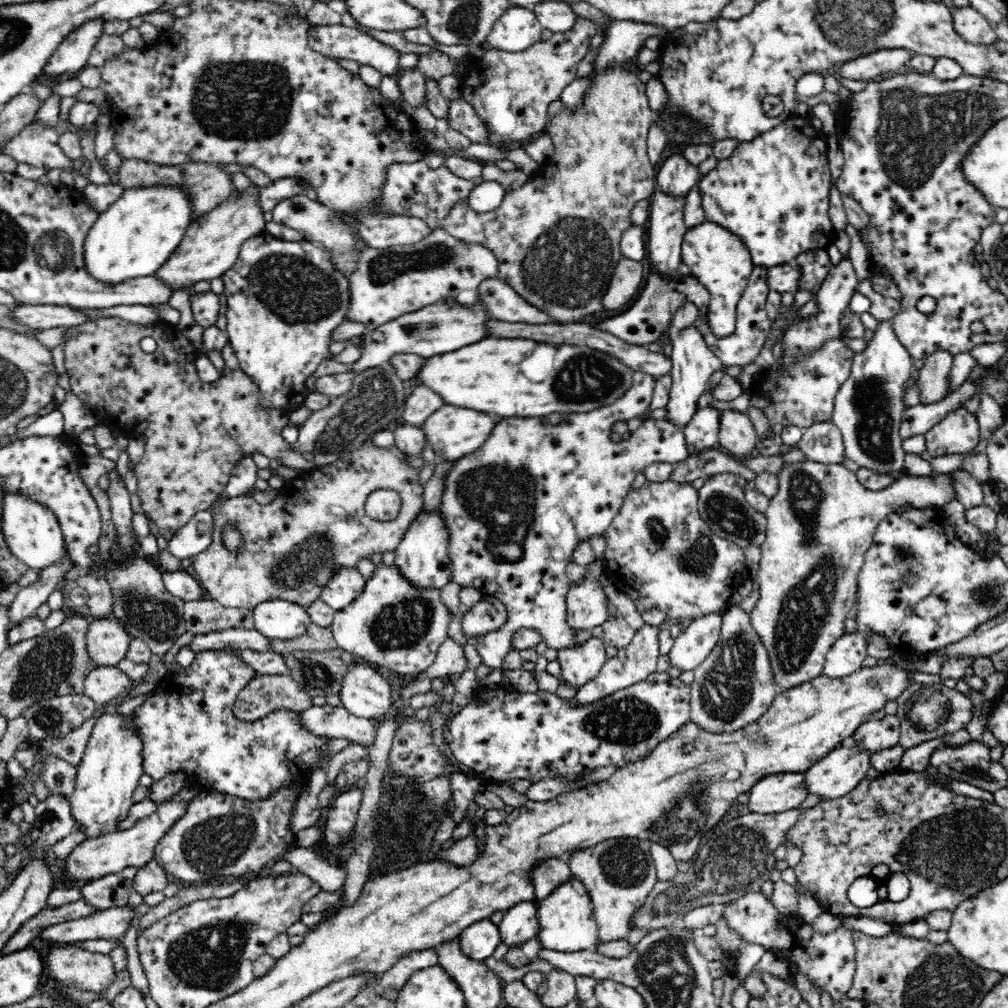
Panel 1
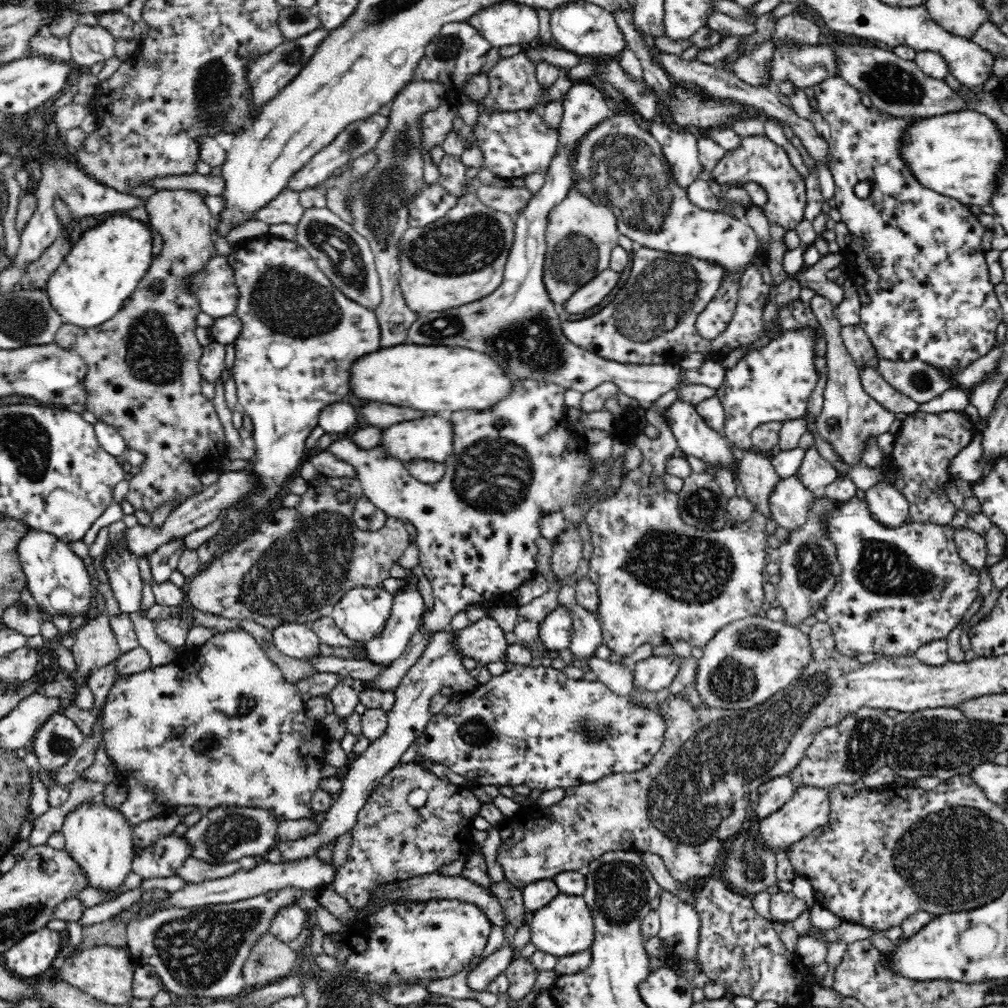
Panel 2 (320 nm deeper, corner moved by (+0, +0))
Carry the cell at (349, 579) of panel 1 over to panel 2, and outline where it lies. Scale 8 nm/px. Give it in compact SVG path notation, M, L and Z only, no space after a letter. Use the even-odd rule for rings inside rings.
M354 587L342 595L342 598L333 606L330 615L344 635L364 644L376 638L386 628L393 604L394 595L384 587Z

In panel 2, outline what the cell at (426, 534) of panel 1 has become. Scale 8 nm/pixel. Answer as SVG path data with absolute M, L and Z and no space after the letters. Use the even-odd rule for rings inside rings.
M412 575L404 580L406 587L394 595L386 628L376 638L364 643L365 658L374 664L388 666L402 656L426 608Z

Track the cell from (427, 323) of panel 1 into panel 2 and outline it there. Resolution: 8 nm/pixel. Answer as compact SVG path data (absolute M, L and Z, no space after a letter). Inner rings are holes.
M589 79L575 82L561 103L563 116L558 129L563 147L550 163L542 188L513 217L515 237L506 261L502 284L480 302L466 303L466 306L454 310L419 313L409 328L409 342L424 346L462 346L478 350L482 354L490 354L490 358L494 358L500 366L506 366L516 380L554 383L565 390L584 393L604 382L613 382L624 394L635 399L640 408L654 408L663 394L685 384L684 369L673 364L622 364L577 347L563 333L562 306L550 300L544 286L548 219L552 210L564 201L569 189L572 189L572 148L576 146L578 138L608 118L609 104L599 86Z

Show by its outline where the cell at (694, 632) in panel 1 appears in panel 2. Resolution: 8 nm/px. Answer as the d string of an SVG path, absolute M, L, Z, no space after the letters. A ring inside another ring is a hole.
M652 655L638 661L633 670L633 689L656 693L667 688L678 674L680 657Z

